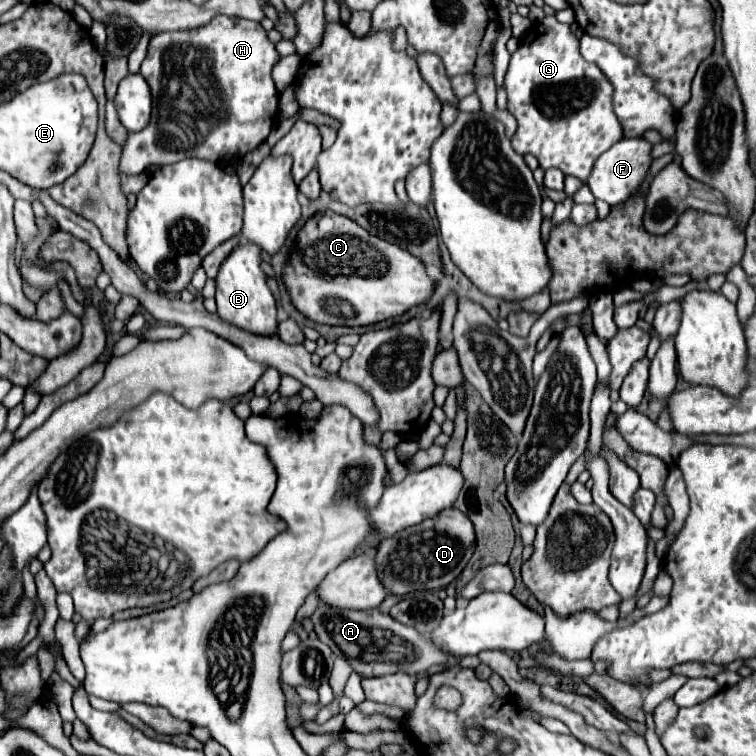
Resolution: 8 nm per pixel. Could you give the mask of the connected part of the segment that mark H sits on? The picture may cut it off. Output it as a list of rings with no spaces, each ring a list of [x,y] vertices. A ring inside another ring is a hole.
[[[215,16],[209,24],[195,30],[155,34],[141,64],[141,76],[147,80],[153,94],[151,122],[141,132],[129,134],[121,154],[119,172],[141,174],[149,164],[167,166],[191,156],[209,162],[227,162],[239,160],[247,152],[255,150],[259,144],[265,142],[275,124],[279,98],[275,82],[271,78],[271,70],[279,60],[281,56],[277,54],[275,44],[267,38],[263,26],[259,22],[243,18]],[[185,86],[191,88],[191,96],[185,96]],[[215,88],[221,92],[221,96],[213,96]]]

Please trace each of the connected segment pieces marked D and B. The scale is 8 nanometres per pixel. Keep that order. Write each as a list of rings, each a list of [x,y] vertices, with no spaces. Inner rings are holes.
[[[447,508],[437,516],[415,524],[413,528],[401,528],[397,536],[389,536],[377,548],[377,574],[385,590],[395,596],[405,596],[417,590],[439,590],[449,584],[473,556],[475,530],[471,520],[457,508]]]
[[[239,244],[229,258],[223,262],[217,274],[217,316],[227,324],[237,324],[245,332],[257,332],[259,336],[277,334],[277,304],[265,282],[265,274],[259,266],[259,246],[257,244]]]

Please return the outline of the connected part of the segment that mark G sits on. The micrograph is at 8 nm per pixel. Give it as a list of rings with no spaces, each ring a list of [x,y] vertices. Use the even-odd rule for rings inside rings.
[[[545,16],[541,22],[521,38],[519,48],[511,54],[511,62],[505,74],[507,90],[507,110],[517,118],[517,132],[511,138],[513,150],[517,154],[533,154],[541,168],[559,168],[563,174],[587,180],[595,160],[615,142],[623,138],[623,128],[613,112],[613,84],[605,80],[605,74],[581,58],[579,38],[571,32],[569,24],[557,22],[555,16]]]

